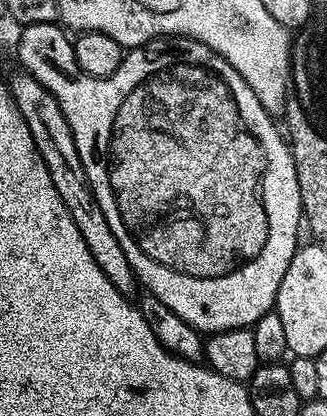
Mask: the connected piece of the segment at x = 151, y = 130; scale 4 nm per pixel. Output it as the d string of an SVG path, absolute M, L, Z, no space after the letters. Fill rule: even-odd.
M31 23L20 30L21 38L17 41L17 61L22 70L30 73L63 107L63 115L67 118L67 127L71 127L71 135L75 139L75 147L79 151L79 159L83 163L83 171L91 183L91 191L95 199L99 199L99 207L103 207L103 215L119 239L119 247L123 247L123 255L127 255L127 263L131 263L133 273L142 286L149 288L149 293L161 305L166 305L179 320L193 329L198 329L201 335L227 331L228 329L248 329L252 327L263 315L267 315L277 303L279 283L283 283L283 275L287 275L287 267L299 248L297 232L303 229L303 214L300 201L299 181L296 178L295 163L292 155L285 156L285 177L279 181L265 181L267 175L267 151L257 137L257 133L249 131L249 125L241 123L241 109L231 105L227 93L223 89L221 79L207 77L219 73L217 69L209 69L209 65L195 63L187 65L187 61L195 59L215 59L216 52L211 51L203 43L190 37L156 37L145 45L130 49L125 54L123 63L119 63L119 71L115 75L106 77L92 77L84 73L75 63L73 41L68 37L66 30L57 23ZM211 95L221 95L221 119L213 117L213 109L205 109L205 101Z

